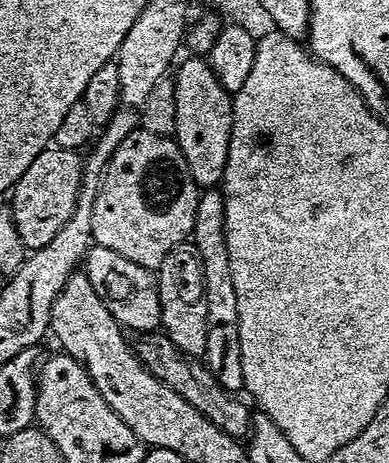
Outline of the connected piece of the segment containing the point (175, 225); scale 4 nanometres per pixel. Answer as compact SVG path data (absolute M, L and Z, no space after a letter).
M137 125L129 131L126 137L122 137L122 141L118 145L116 154L112 156L112 162L105 174L104 184L100 186L98 193L98 205L94 205L94 229L92 237L95 242L110 245L110 249L118 249L118 253L126 253L126 257L134 257L134 261L138 261L138 265L146 265L153 269L159 269L164 260L172 254L173 250L179 248L188 238L197 234L198 228L202 223L202 214L200 215L200 199L202 193L196 188L196 183L192 179L192 173L188 169L186 156L184 154L184 144L180 141L179 134L173 133L171 130L162 127L146 127Z

